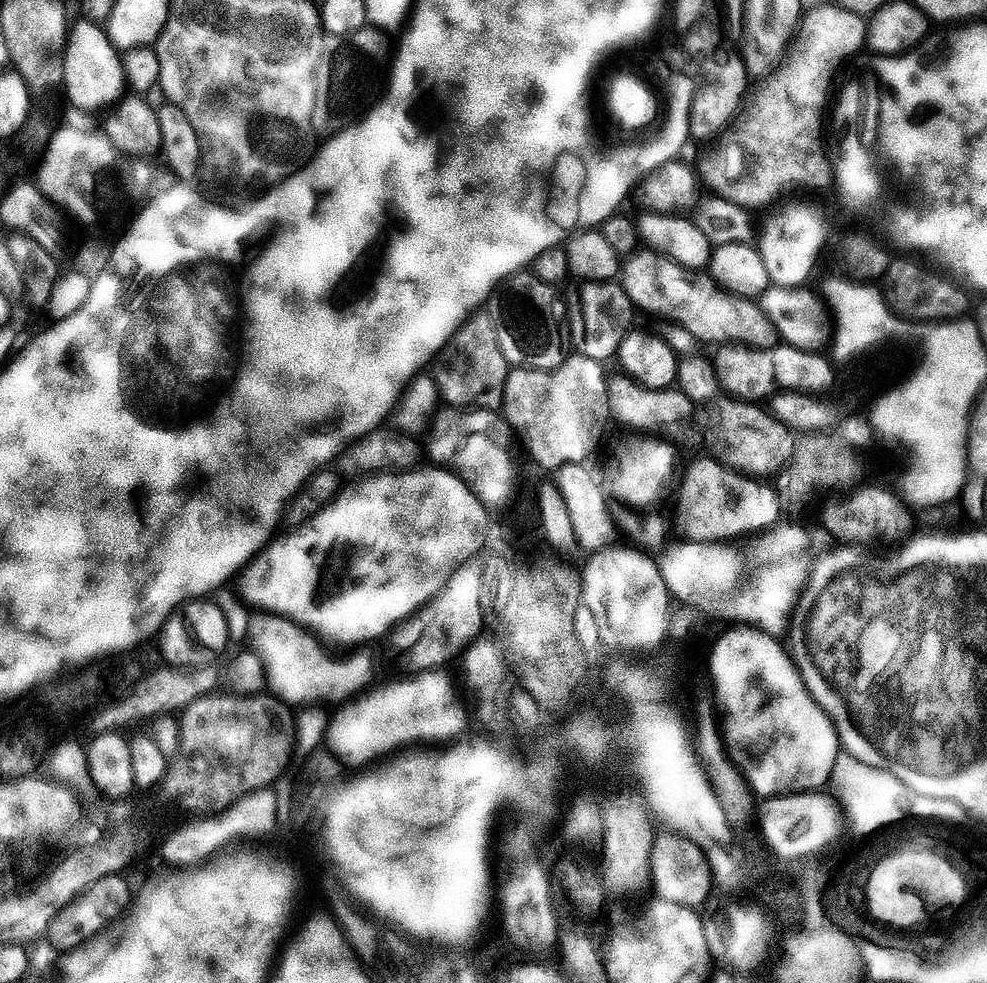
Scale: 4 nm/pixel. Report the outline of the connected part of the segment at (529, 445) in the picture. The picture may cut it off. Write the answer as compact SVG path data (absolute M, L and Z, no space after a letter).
M569 355L557 368L517 367L504 384L504 416L520 435L529 454L544 468L557 470L570 463L583 464L600 444L612 414L607 377L601 361Z

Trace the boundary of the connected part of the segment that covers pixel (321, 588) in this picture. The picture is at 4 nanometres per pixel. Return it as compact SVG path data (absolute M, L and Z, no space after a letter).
M417 466L411 470L386 472L357 479L355 482L349 483L352 485L349 488L347 485L328 507L321 508L316 515L311 516L300 527L285 531L285 536L277 535L267 548L252 557L248 567L239 573L240 592L244 595L245 602L253 604L256 610L263 610L274 616L283 616L284 619L292 621L328 646L333 646L332 644L364 646L367 640L376 640L379 636L387 637L396 625L413 616L426 602L430 602L436 597L438 590L442 590L442 586L455 574L456 569L467 561L464 559L471 554L476 540L478 544L478 528L476 532L478 499L475 493L452 471L437 466L424 467Z

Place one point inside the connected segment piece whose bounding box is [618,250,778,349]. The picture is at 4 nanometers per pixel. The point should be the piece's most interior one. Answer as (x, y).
(691, 299)

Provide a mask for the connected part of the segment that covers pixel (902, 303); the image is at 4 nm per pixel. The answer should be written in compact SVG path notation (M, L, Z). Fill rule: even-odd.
M893 259L889 263L888 273L882 278L882 291L897 316L908 322L911 320L955 322L969 315L968 296L970 297L970 292L965 285L935 267L932 267L933 269L923 268L919 264L921 263L919 259L904 259L908 260Z

